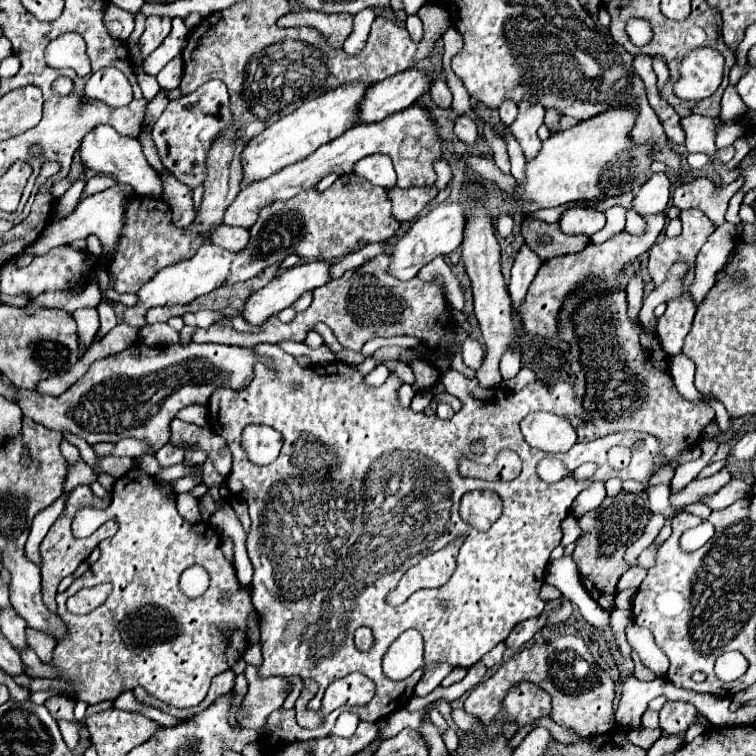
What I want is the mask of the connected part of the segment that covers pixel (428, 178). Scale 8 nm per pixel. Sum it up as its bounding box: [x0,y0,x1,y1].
[223,103,443,229]

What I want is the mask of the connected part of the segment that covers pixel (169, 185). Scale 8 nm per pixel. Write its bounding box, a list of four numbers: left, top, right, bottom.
[163,177,195,229]

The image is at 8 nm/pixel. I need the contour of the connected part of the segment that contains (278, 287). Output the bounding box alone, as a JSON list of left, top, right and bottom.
[243,261,331,325]

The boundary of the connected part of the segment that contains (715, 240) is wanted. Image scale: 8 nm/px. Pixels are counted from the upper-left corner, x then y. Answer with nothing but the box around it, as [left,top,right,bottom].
[691,223,735,305]

